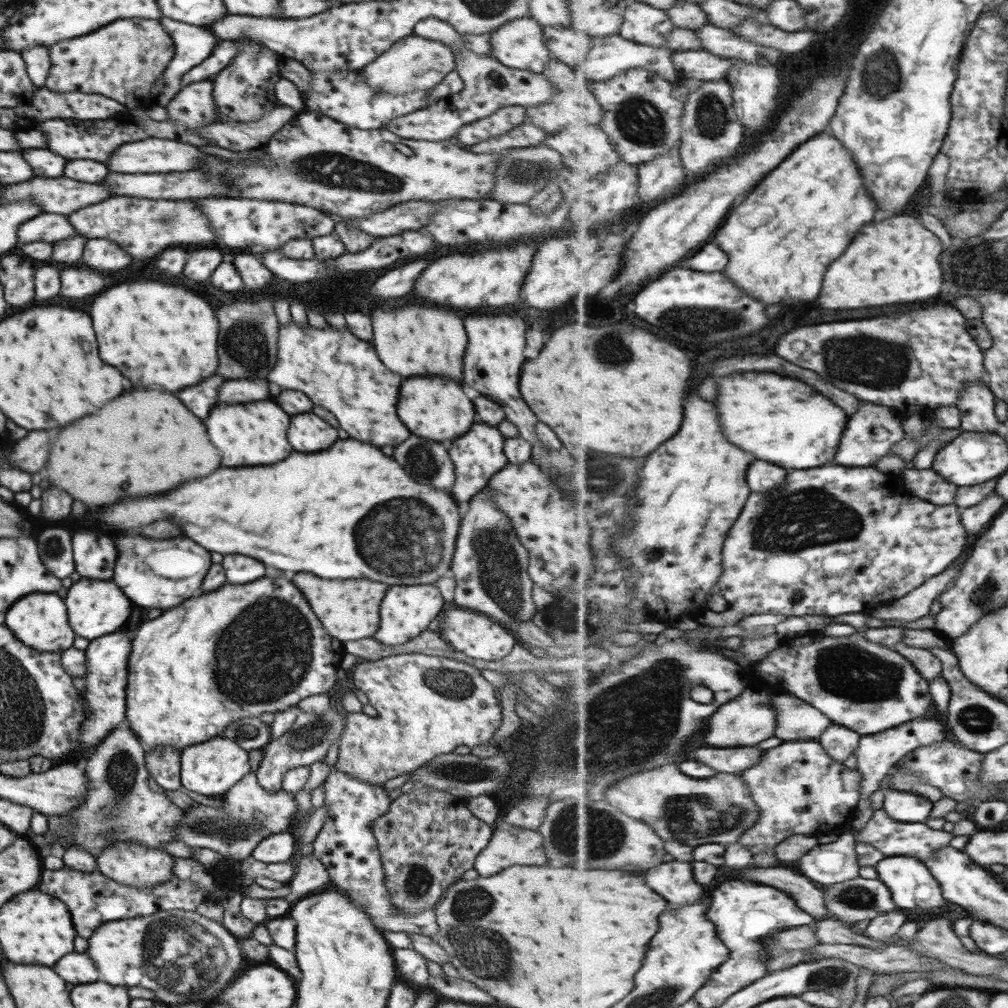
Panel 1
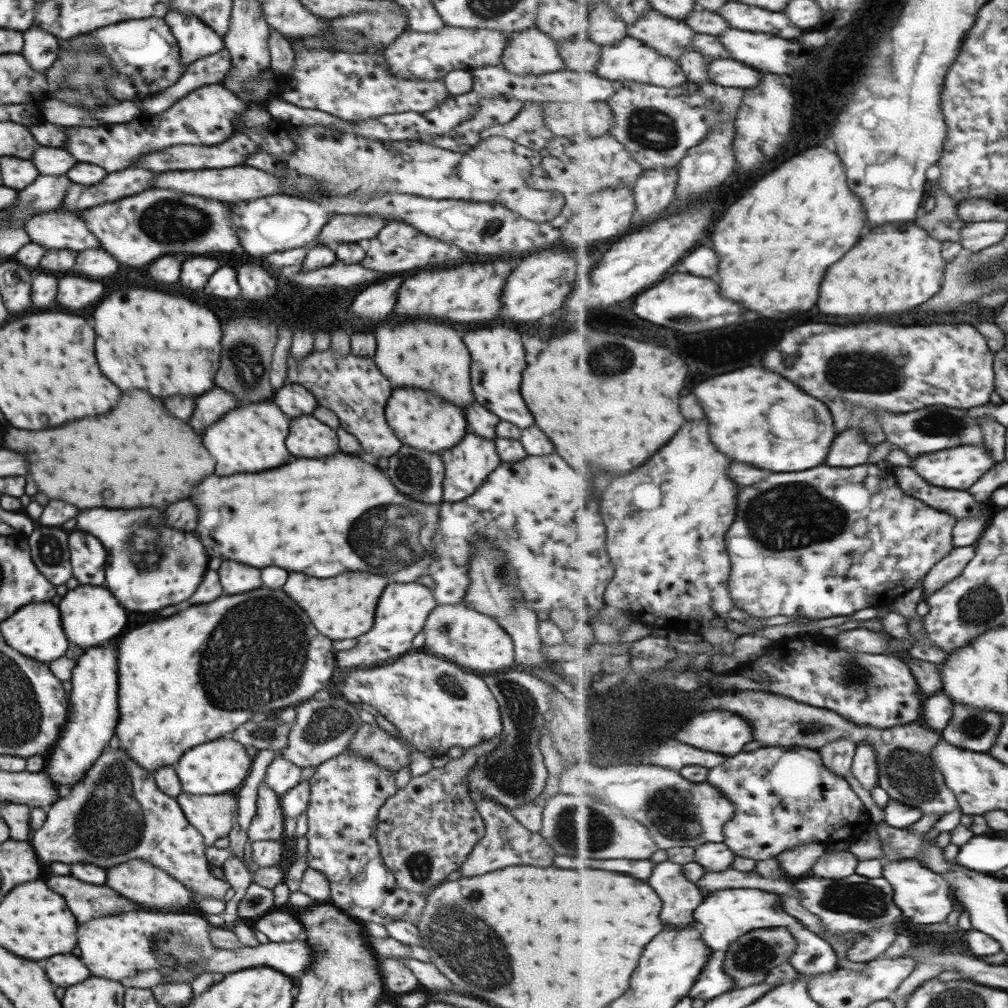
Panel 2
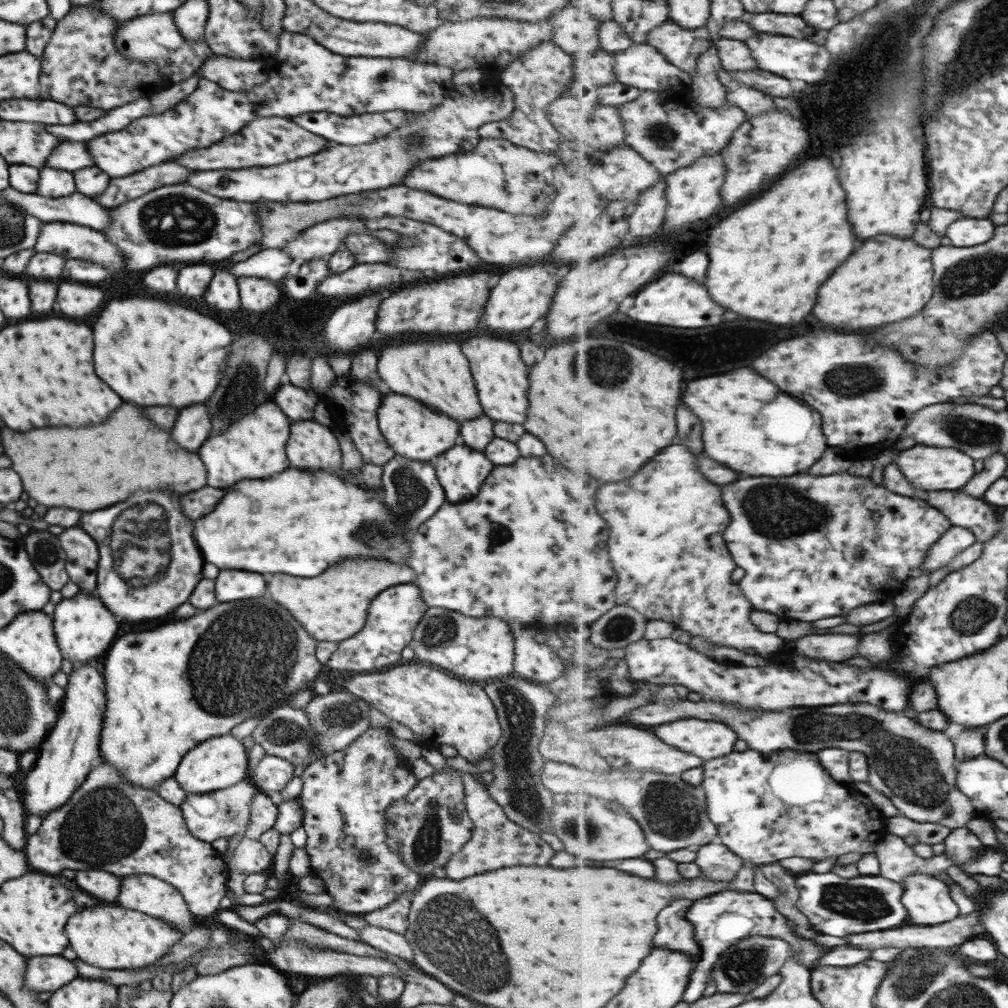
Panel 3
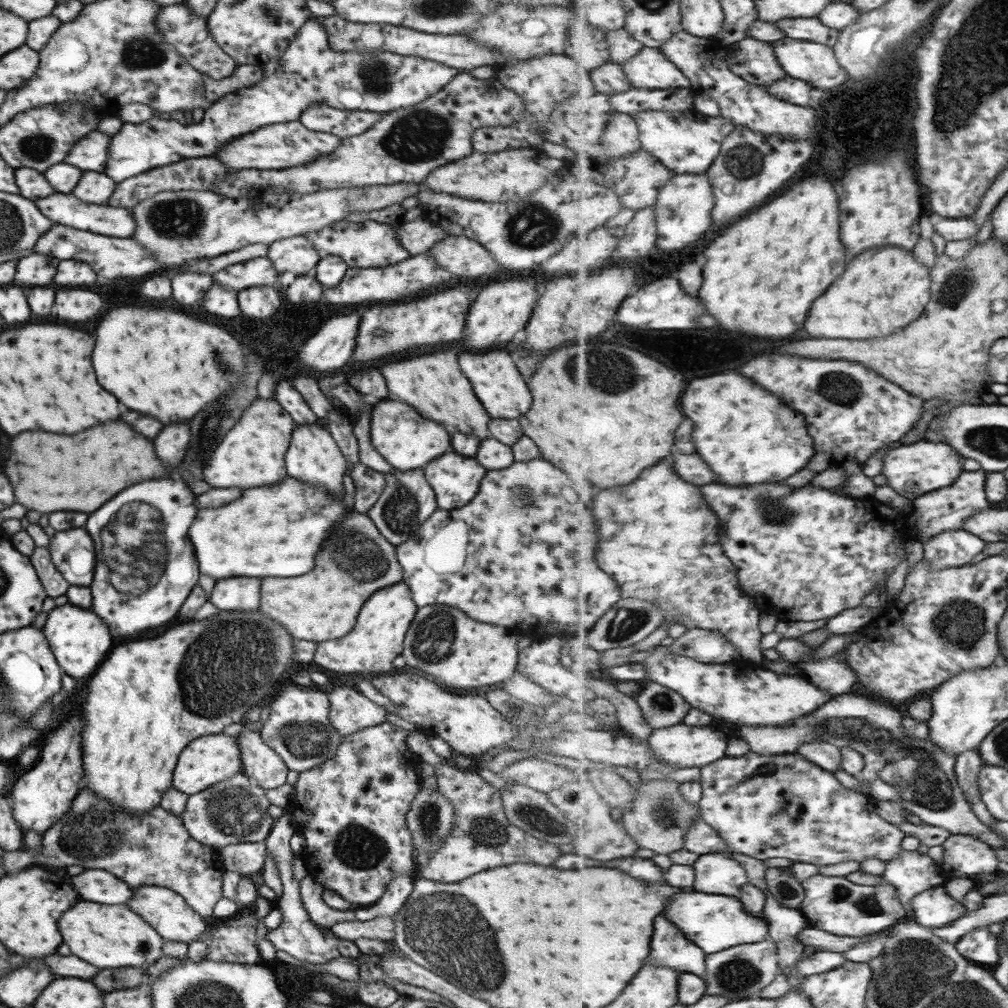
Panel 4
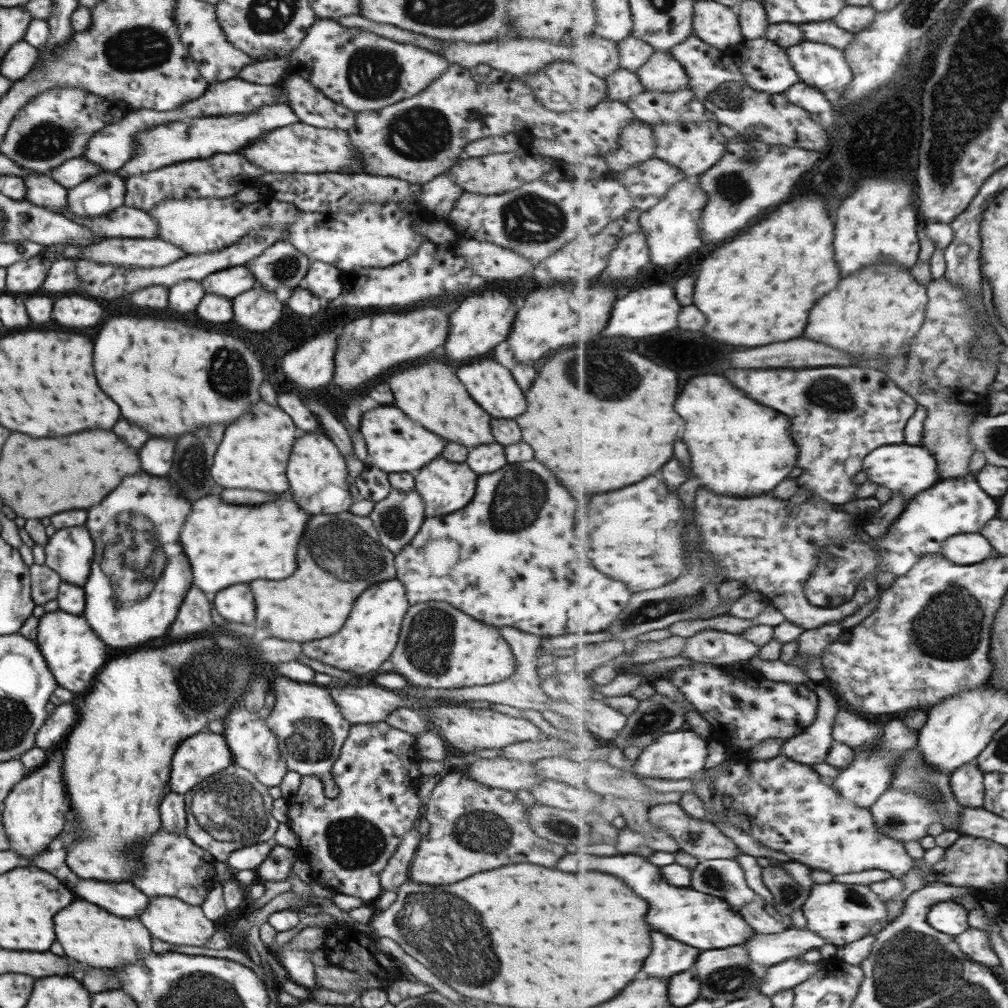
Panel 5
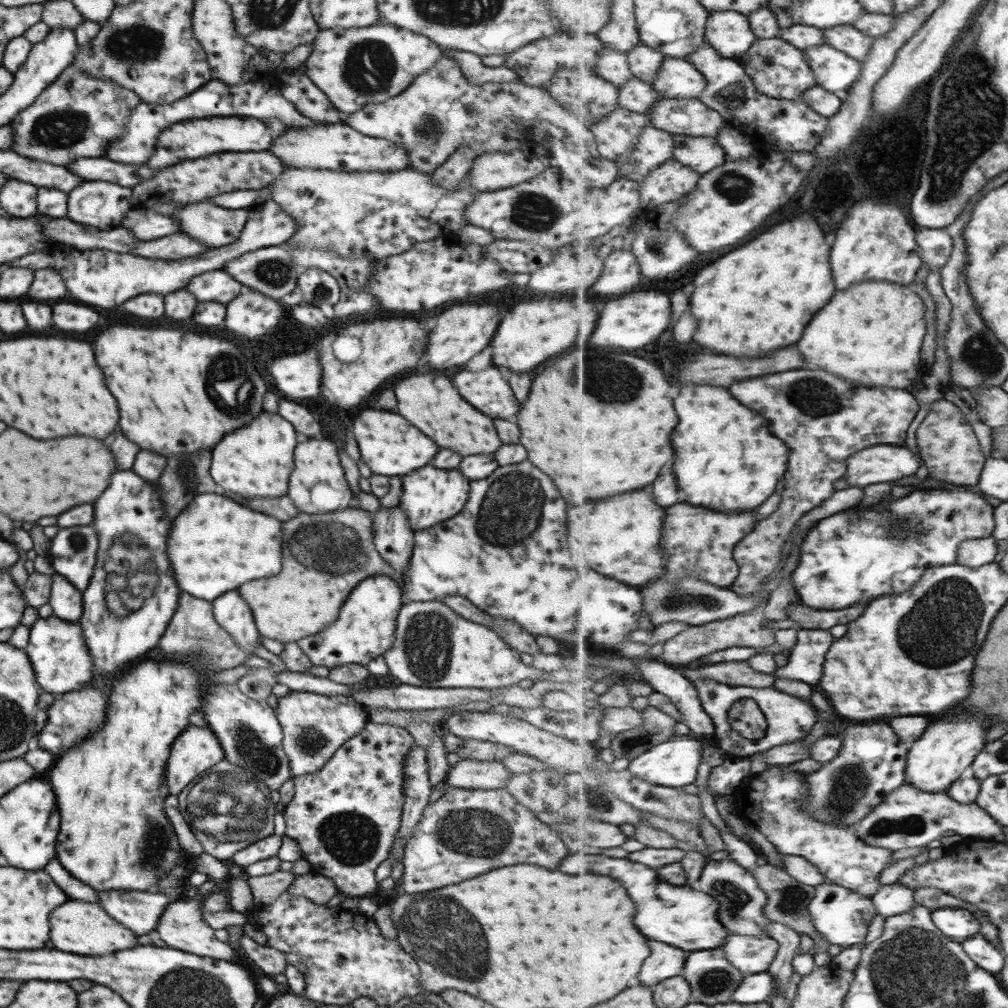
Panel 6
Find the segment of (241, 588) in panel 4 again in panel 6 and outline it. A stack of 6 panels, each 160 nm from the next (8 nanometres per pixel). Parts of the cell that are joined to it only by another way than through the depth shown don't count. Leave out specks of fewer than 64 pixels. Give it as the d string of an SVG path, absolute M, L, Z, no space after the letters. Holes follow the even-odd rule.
M227 592L213 600L212 615L216 623L228 632L237 648L253 654L254 644L261 644L250 608L237 596L237 592Z

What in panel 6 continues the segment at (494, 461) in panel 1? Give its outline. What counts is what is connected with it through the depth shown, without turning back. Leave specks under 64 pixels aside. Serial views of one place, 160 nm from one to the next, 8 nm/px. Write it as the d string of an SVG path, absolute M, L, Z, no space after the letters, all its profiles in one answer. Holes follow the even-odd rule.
M423 466L413 474L403 476L403 494L401 494L399 508L407 516L409 530L419 532L457 514L467 500L467 492L469 492L469 482L457 470L439 470L433 466Z

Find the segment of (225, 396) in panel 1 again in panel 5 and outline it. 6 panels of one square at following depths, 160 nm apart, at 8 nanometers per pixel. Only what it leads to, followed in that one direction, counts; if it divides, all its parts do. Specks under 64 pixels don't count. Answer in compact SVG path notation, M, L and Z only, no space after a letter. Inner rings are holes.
M165 438L147 440L139 450L141 470L153 476L167 474L172 465L173 448L175 448L175 440L165 440Z

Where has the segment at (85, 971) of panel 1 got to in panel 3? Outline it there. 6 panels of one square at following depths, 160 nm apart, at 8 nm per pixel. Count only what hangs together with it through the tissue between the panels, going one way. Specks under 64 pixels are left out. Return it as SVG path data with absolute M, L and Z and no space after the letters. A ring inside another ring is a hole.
M61 956L29 958L25 970L25 986L33 992L53 992L77 978L75 964Z

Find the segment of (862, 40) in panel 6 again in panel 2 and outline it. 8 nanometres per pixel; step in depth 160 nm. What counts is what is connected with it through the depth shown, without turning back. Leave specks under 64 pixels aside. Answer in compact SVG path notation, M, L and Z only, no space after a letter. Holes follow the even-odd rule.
M727 1L718 13L735 29L770 33L789 40L798 40L803 35L803 30L793 24L785 12Z

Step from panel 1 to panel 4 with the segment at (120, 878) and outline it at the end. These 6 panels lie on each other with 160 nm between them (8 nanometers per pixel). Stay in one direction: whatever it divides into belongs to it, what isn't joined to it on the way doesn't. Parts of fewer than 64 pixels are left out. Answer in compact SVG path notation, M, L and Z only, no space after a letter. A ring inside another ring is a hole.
M147 885L131 888L132 895L127 902L128 909L136 912L151 928L163 939L163 941L175 940L189 944L197 940L199 934L209 930L209 924L203 921L203 917L191 910L191 907L176 892L168 888Z

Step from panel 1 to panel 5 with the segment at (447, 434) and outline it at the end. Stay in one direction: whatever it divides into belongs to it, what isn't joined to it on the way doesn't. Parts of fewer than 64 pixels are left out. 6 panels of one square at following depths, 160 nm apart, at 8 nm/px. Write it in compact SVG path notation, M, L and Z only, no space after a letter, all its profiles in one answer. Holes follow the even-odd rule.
M377 404L377 408L363 408L359 432L365 438L365 446L369 454L367 458L371 458L373 466L377 466L387 474L398 472L413 475L423 464L431 462L443 450L441 438L433 436L429 430L421 428L419 424L413 424L413 420L409 420L395 406Z

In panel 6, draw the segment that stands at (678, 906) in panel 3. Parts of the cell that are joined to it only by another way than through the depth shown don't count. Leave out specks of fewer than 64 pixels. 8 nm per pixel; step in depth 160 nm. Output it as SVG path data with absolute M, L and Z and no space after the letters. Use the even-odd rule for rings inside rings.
M651 940L651 944L653 944L653 956L645 962L645 968L641 970L641 982L653 988L661 984L664 978L681 975L692 951L673 948L657 940Z

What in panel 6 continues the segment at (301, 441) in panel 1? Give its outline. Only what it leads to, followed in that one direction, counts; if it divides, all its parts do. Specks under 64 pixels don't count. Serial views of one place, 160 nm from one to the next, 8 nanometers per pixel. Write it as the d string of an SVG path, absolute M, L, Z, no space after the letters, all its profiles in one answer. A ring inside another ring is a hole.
M305 440L305 442L299 442L295 446L293 472L289 476L287 496L293 502L293 506L299 510L299 513L326 514L349 507L353 494L349 492L349 486L343 478L343 472L341 472L337 458L337 450L329 440ZM307 488L309 488L311 500L307 498Z

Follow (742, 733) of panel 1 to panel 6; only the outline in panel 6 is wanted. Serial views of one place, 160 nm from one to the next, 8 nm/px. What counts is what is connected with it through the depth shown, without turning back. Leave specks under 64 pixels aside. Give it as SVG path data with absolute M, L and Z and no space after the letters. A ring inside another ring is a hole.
M675 735L669 741L658 744L645 754L634 758L628 770L634 774L634 777L642 778L649 784L680 788L694 784L701 760L703 760L703 744L699 740L691 735Z

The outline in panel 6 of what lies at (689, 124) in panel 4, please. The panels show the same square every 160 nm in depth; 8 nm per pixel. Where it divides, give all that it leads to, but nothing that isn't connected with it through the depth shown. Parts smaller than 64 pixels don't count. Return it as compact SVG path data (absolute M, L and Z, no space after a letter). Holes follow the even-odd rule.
M684 137L674 150L674 158L699 174L721 167L729 158L718 137Z

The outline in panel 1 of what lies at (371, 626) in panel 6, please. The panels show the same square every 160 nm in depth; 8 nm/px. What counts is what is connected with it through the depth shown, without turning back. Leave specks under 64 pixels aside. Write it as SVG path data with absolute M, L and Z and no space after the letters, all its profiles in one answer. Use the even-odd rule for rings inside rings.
M415 584L415 586L393 586L385 592L379 608L379 628L373 634L375 641L385 646L399 646L418 636L427 624L436 618L443 608L443 599L435 585Z

